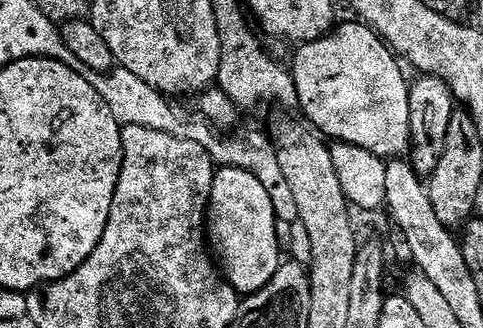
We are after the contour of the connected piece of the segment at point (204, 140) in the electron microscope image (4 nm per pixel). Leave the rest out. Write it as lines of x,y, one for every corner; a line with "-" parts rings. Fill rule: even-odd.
120,65
106,72
86,70
84,76
86,81
99,93
99,97
107,101
111,113
115,113
115,121
122,127
143,125
147,129
159,129
159,133
171,133
180,139
195,141
203,145
203,149
218,168
238,167
247,169
252,175
259,177
259,181
263,181
263,189
267,189
267,193
273,199
273,208
282,224
288,225
298,219
299,205
295,205
295,193
291,193
291,184
287,181
282,166
279,165
277,150
273,147
272,139
264,130
245,131
241,139
237,135
224,139
221,136
224,134
218,133
213,124
202,118
200,114
192,115
191,112
176,107
173,104
176,102
170,101
154,87
147,85
147,81
135,77
135,73
131,73
126,67

